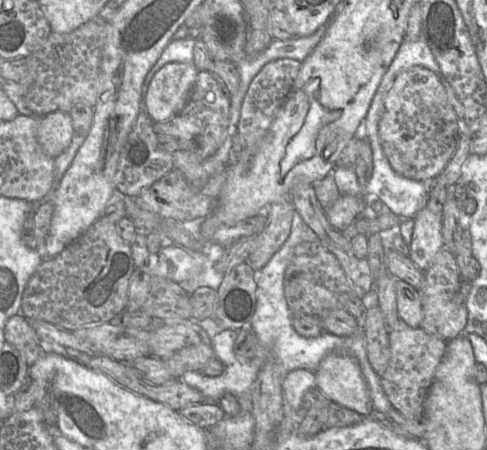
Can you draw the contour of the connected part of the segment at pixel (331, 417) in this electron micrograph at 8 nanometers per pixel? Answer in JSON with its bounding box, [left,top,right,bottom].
[301,387,364,429]

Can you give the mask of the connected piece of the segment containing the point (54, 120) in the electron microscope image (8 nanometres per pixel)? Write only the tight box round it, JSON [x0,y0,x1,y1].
[37,111,75,157]

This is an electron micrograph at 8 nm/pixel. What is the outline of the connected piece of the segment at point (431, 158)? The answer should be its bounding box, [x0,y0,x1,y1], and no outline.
[379,66,461,181]

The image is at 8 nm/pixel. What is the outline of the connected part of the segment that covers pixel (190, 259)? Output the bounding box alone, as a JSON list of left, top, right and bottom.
[149,242,224,294]

